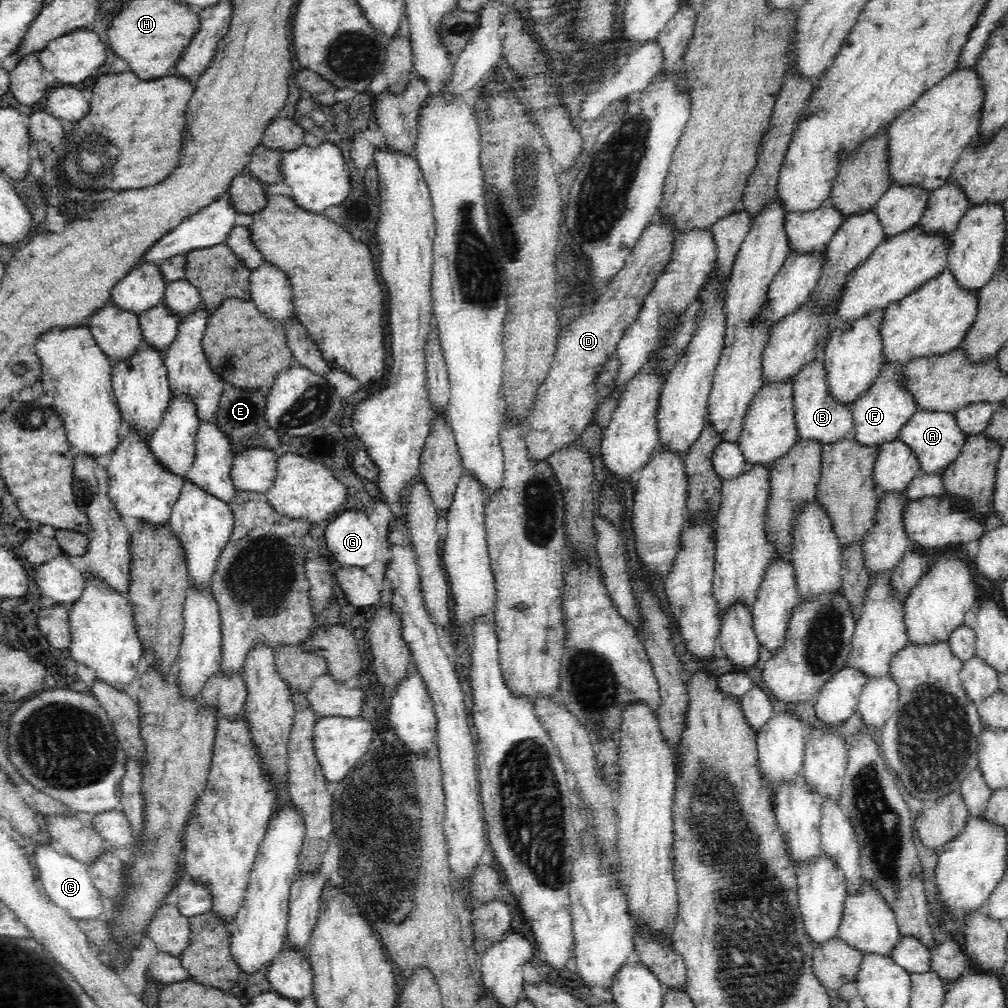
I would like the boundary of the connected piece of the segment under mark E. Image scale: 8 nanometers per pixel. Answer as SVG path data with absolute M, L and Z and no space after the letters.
M226 385L223 389L219 408L215 413L216 422L232 437L234 453L238 454L248 447L264 446L276 449L280 446L279 432L267 421L267 392L268 390L263 391L261 388L254 390L234 385Z

